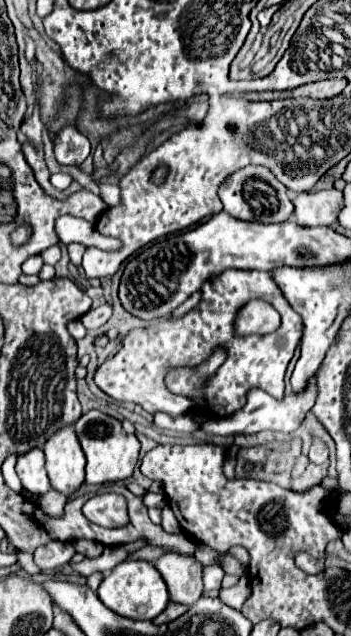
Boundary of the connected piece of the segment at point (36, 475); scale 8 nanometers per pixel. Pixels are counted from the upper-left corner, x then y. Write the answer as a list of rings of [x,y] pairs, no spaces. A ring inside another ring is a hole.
[[[33,447],[31,451],[19,455],[17,459],[17,475],[23,483],[23,487],[33,493],[33,495],[45,495],[51,485],[49,485],[49,477],[45,471],[45,455],[43,449]]]

